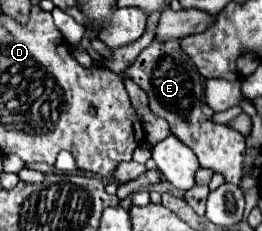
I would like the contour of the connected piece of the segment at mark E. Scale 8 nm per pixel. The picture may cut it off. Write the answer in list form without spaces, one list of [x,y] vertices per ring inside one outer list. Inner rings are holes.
[[[177,39],[153,41],[151,47],[141,51],[127,75],[147,93],[149,109],[153,115],[163,117],[171,133],[177,135],[199,159],[201,167],[223,173],[225,181],[241,183],[245,175],[245,137],[231,129],[231,125],[213,123],[215,111],[205,103],[205,77],[199,75],[195,63],[181,49]]]

